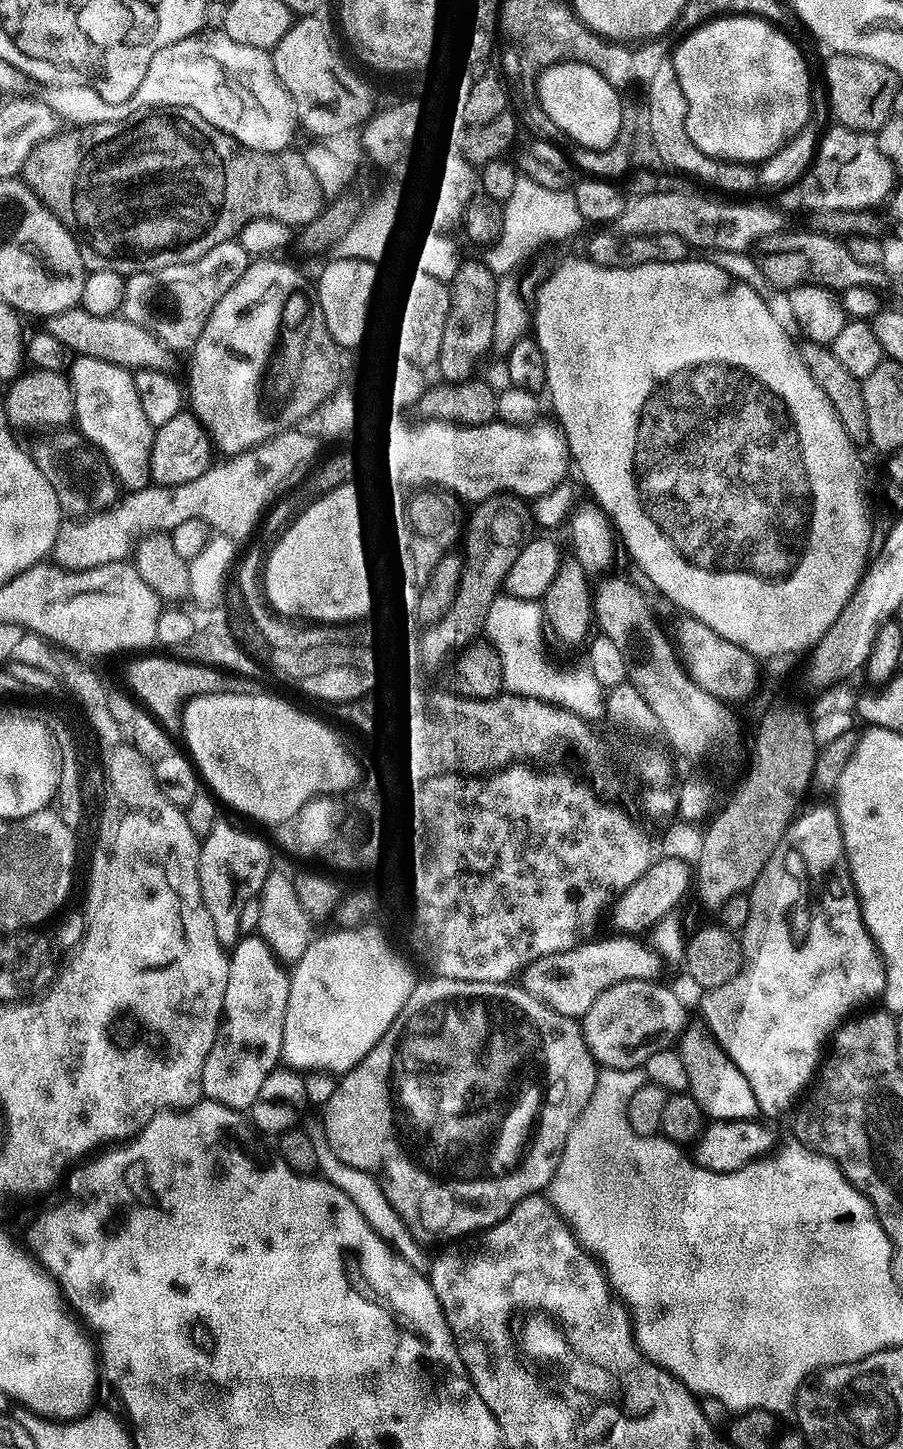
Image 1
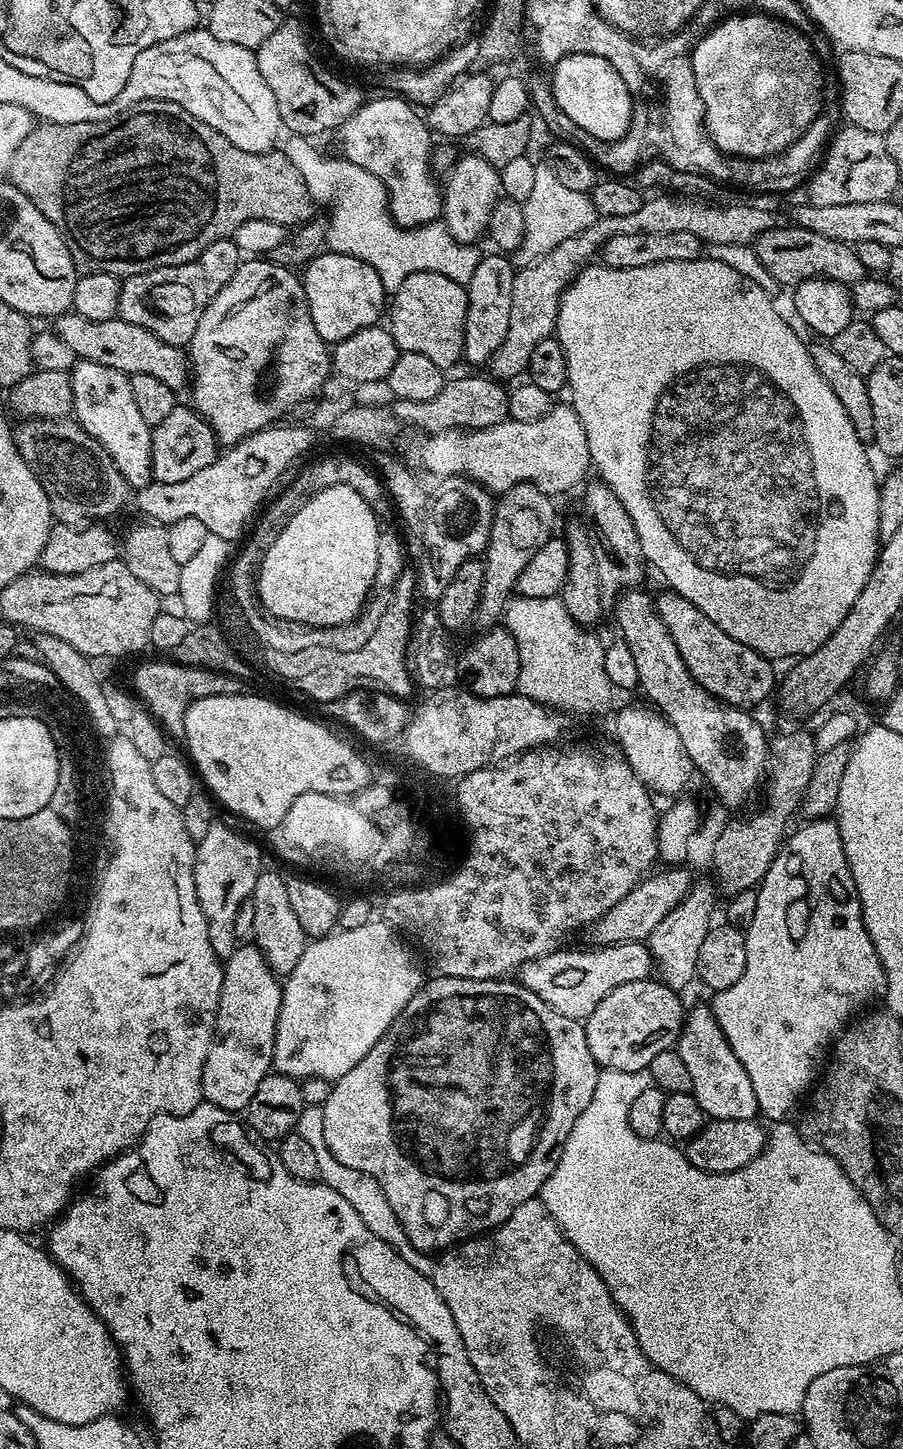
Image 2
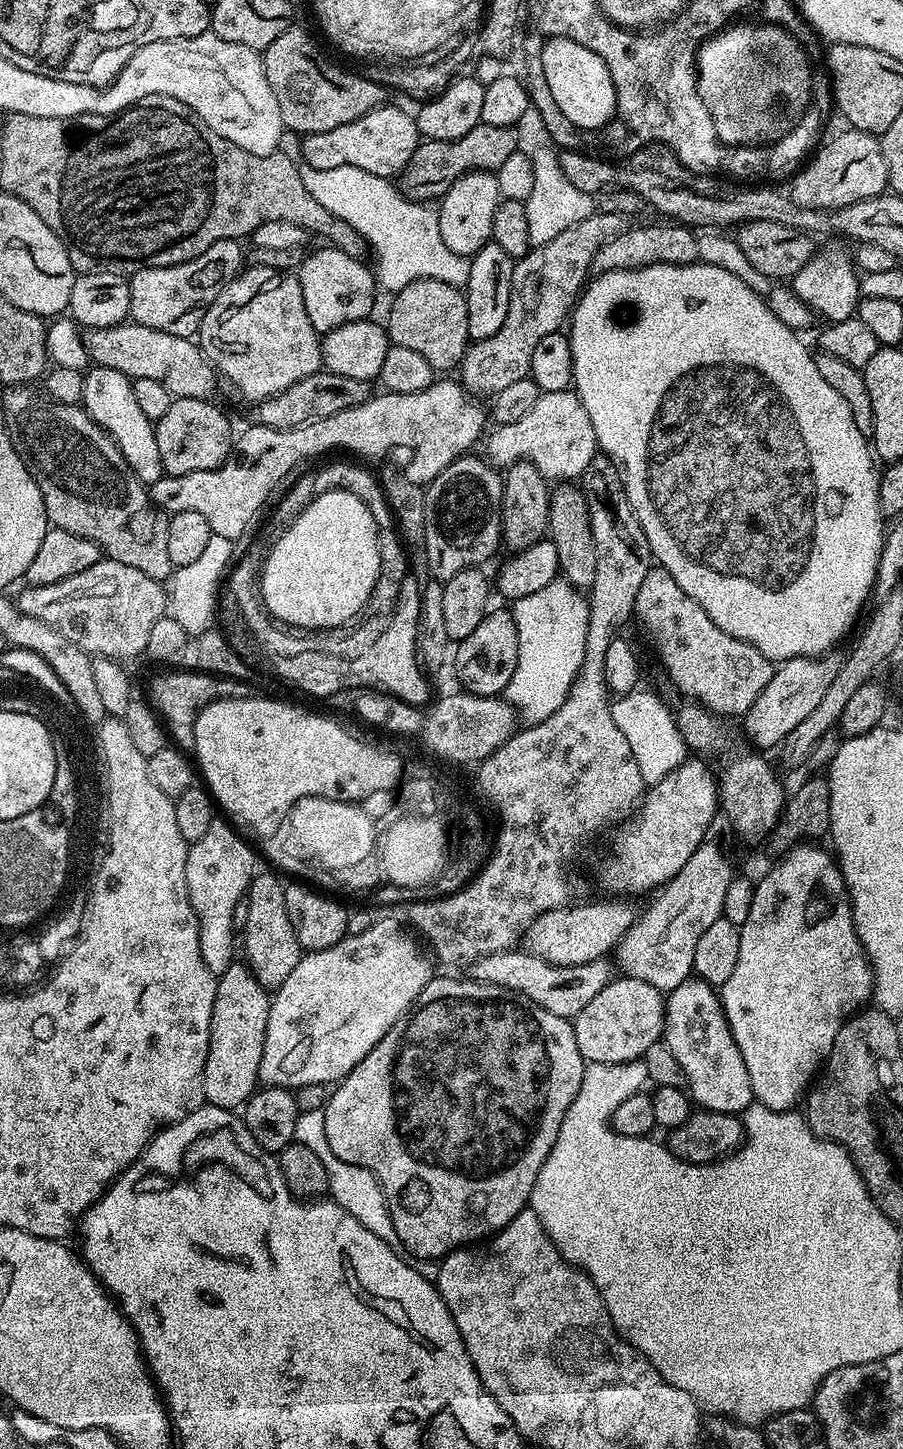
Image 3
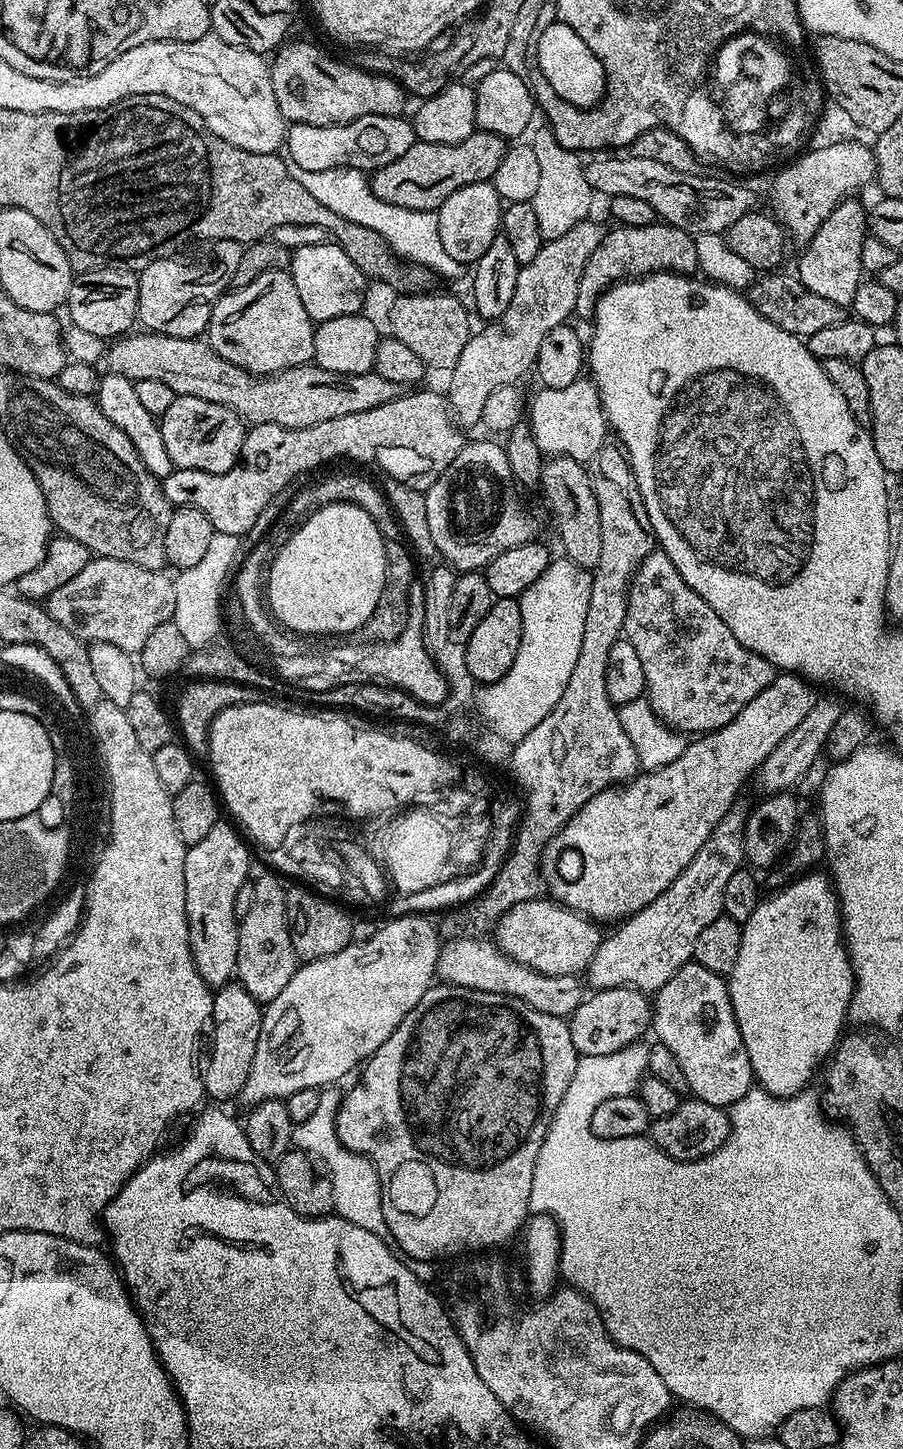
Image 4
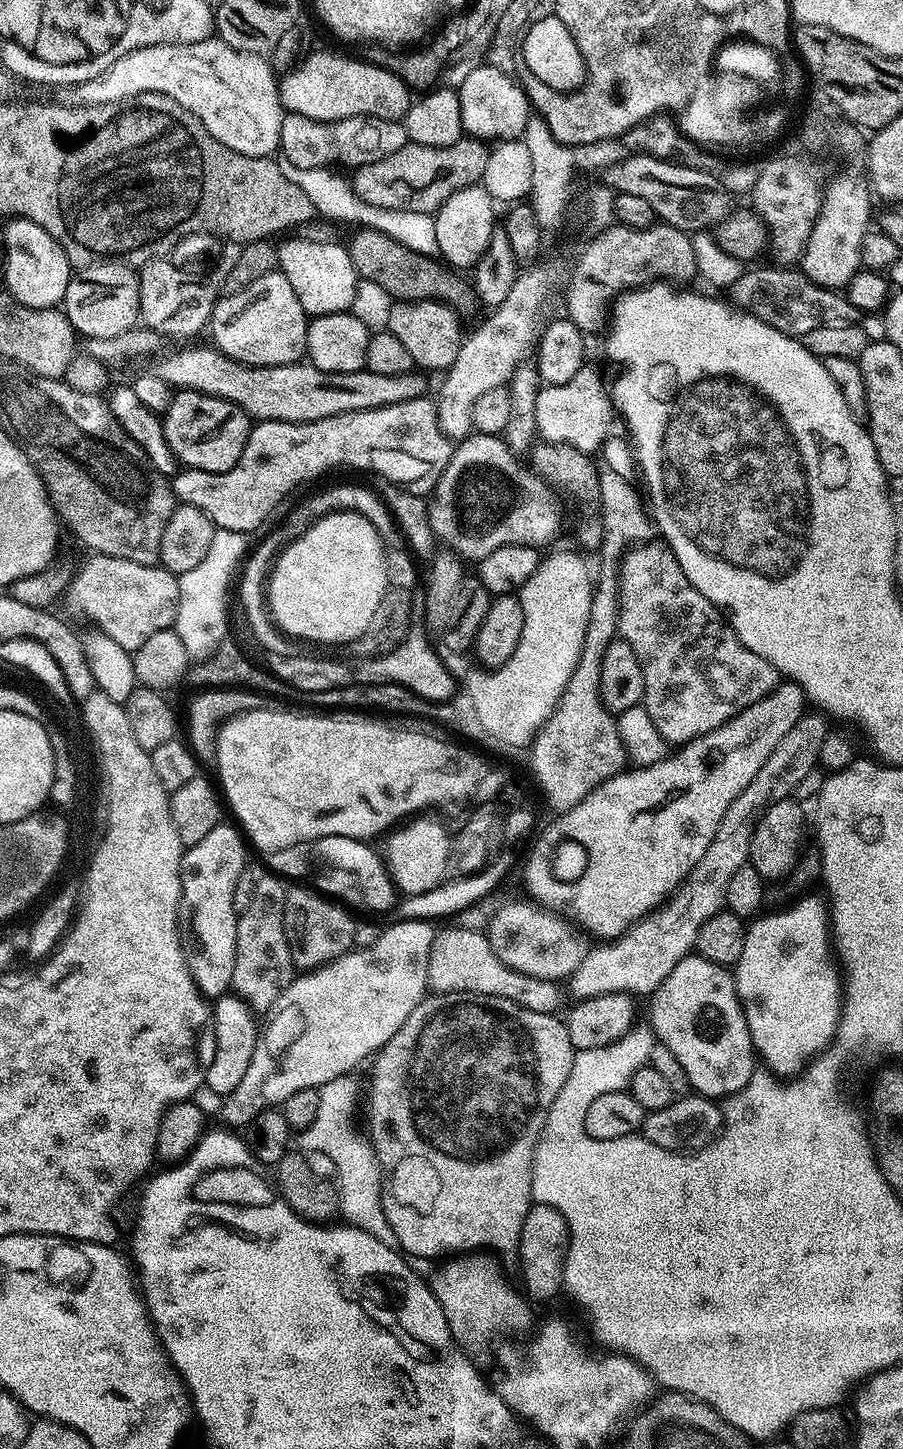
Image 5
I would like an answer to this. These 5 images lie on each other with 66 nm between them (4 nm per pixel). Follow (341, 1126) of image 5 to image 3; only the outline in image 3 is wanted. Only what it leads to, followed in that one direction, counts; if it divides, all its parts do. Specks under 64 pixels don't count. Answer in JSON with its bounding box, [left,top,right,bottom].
[295,1110,399,1249]

